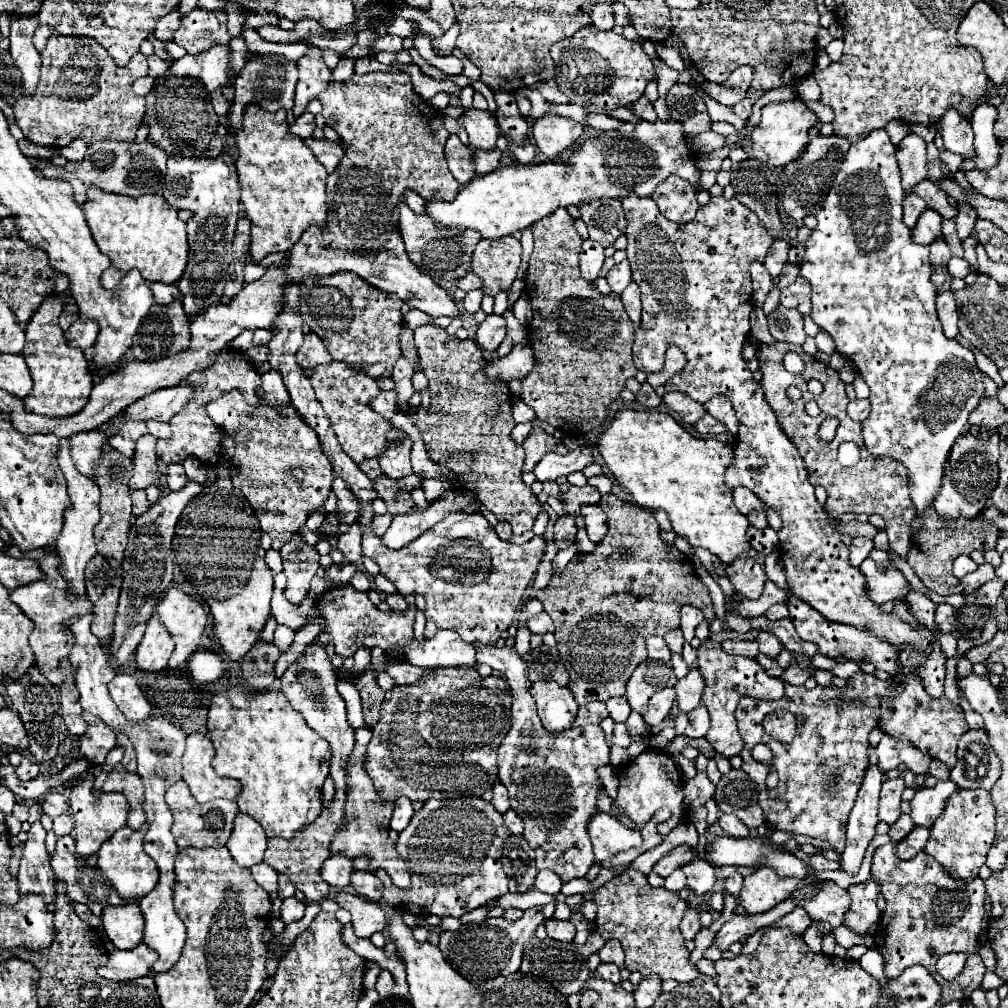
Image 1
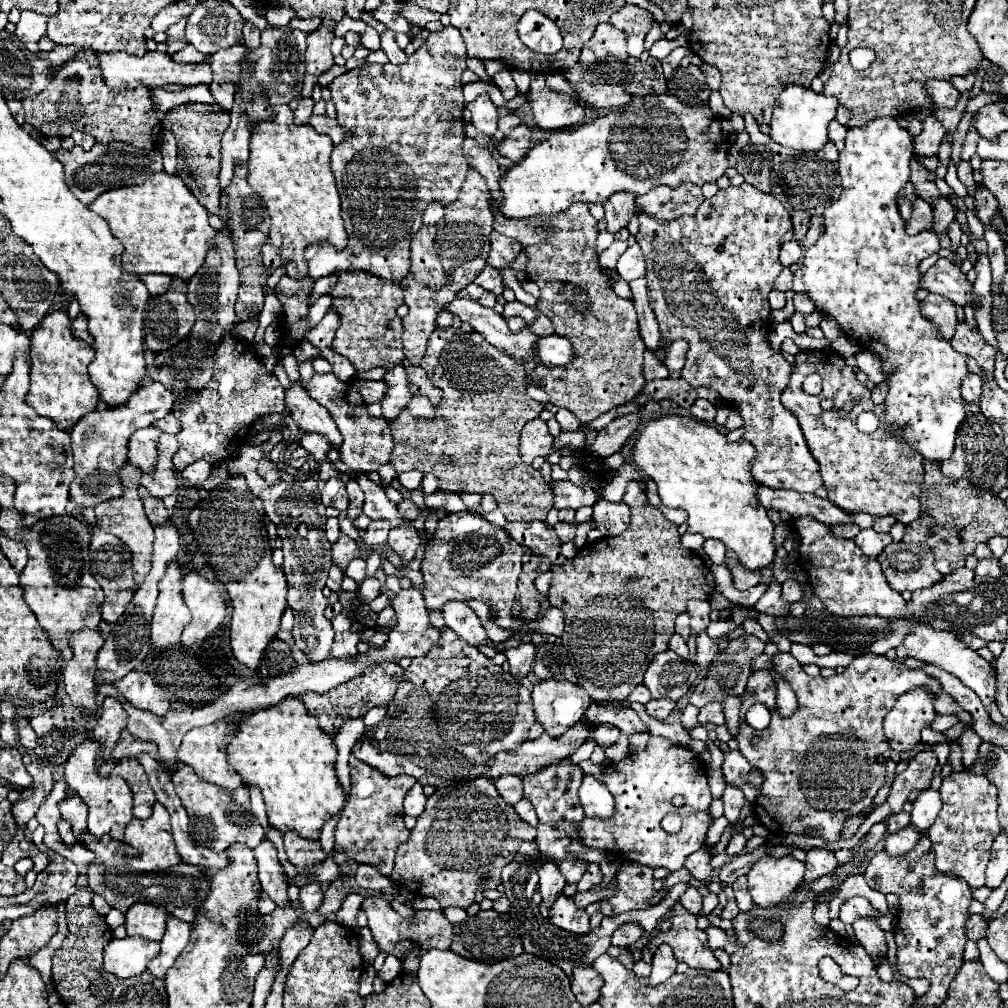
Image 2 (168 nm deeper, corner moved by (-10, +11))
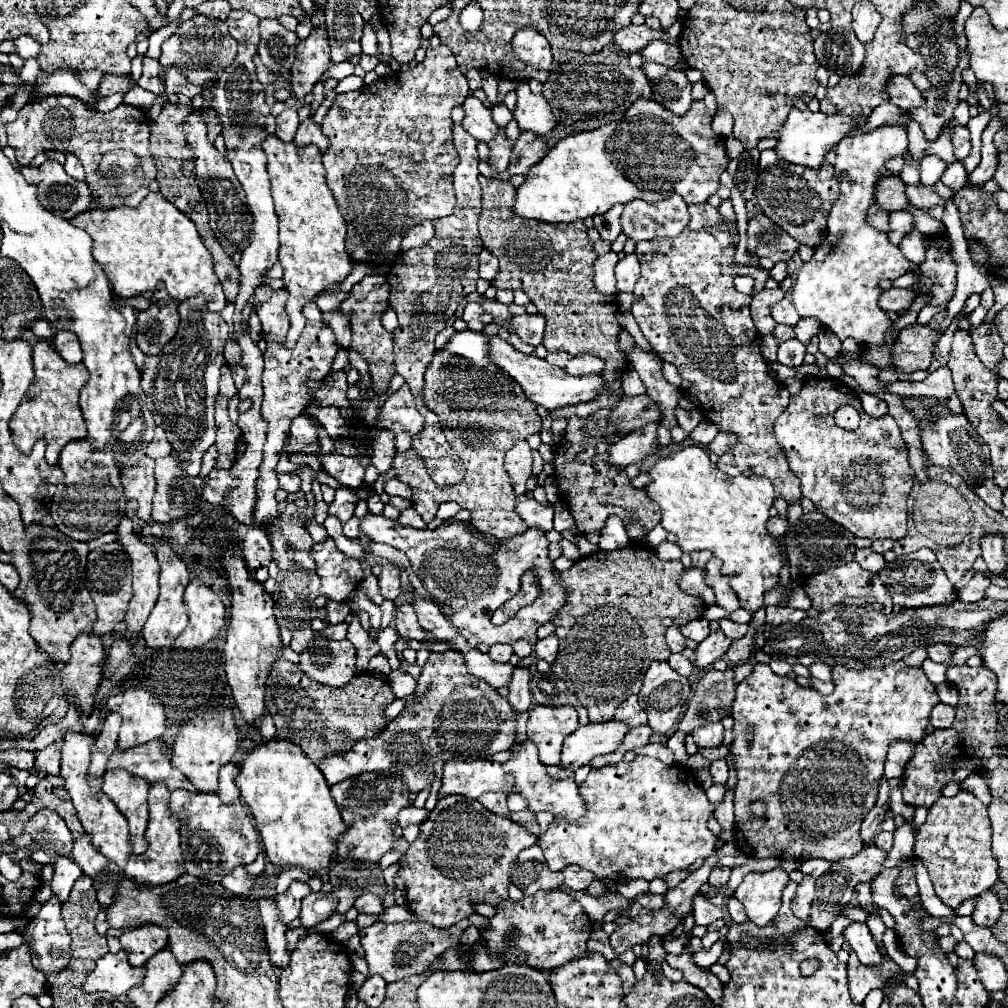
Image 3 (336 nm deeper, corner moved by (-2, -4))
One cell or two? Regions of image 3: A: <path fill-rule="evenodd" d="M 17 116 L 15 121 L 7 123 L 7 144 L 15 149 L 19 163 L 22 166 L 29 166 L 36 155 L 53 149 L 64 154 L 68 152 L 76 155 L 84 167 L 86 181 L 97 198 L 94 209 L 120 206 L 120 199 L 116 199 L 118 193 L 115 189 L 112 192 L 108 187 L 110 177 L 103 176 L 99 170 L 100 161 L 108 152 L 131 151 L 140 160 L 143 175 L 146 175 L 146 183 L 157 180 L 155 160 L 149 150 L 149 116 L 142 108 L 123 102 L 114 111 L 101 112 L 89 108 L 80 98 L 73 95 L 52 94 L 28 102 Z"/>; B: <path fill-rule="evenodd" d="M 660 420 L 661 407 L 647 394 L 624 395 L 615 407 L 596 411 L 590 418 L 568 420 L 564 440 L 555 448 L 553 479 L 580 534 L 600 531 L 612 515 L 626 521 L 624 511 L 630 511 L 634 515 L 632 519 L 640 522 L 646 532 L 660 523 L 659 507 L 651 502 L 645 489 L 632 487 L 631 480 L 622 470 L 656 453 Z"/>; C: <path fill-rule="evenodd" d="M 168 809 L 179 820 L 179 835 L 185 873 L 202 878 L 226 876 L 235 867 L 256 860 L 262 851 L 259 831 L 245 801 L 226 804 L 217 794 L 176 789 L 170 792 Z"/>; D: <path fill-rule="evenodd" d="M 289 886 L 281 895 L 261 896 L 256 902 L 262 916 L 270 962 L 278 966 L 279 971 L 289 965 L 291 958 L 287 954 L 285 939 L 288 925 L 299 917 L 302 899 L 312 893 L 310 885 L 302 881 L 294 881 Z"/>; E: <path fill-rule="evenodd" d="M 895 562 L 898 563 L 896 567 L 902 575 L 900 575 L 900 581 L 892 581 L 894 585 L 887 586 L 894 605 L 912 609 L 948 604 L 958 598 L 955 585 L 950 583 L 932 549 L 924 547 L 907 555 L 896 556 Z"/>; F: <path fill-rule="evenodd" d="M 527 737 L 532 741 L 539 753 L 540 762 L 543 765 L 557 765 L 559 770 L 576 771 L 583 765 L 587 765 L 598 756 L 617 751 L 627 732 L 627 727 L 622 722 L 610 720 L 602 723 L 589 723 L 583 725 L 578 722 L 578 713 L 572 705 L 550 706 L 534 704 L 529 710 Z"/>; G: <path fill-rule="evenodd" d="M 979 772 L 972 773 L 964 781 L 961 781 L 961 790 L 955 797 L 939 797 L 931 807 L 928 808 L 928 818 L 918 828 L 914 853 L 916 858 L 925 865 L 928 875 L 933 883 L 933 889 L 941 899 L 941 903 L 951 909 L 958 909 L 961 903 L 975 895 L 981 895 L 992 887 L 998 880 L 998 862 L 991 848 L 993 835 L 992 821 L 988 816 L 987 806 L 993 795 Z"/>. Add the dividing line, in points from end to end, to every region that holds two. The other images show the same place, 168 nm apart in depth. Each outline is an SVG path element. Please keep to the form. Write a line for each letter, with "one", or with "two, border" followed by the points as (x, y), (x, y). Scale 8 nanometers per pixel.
A: one
B: two, border (657, 424), (649, 422), (633, 428), (606, 449), (605, 461), (621, 469)
C: one
D: two, border (274, 897), (279, 918), (287, 926)
E: one
F: two, border (580, 726), (564, 738), (558, 765)
G: two, border (961, 790), (969, 790), (986, 806)

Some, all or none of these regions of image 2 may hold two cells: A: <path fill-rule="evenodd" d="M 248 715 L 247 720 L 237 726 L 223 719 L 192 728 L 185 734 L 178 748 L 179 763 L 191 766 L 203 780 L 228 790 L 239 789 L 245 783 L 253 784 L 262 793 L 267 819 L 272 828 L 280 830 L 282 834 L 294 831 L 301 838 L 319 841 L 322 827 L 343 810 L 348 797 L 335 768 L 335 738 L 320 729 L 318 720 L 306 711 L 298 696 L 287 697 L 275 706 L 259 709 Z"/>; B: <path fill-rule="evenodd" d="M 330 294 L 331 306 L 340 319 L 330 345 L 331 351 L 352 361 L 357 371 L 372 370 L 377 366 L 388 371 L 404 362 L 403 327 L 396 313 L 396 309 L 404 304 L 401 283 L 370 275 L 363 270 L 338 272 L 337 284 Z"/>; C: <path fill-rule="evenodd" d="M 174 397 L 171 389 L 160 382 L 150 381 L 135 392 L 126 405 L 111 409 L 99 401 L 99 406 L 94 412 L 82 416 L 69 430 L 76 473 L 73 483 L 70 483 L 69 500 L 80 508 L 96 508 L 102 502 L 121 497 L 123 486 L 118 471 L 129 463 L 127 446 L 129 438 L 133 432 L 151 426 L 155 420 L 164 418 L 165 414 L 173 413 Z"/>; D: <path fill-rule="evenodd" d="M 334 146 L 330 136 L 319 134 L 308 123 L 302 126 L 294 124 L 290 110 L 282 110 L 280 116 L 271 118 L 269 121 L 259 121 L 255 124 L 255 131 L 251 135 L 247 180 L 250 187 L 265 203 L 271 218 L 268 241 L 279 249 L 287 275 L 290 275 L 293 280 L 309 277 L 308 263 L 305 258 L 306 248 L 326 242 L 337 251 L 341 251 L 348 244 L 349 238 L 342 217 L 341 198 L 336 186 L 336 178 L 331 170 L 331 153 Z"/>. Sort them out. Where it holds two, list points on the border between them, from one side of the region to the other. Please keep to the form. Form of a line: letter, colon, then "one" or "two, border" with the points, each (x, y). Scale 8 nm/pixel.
A: two, border (236, 726), (233, 733), (227, 737), (226, 758), (230, 766), (245, 782)
B: one
C: one
D: one

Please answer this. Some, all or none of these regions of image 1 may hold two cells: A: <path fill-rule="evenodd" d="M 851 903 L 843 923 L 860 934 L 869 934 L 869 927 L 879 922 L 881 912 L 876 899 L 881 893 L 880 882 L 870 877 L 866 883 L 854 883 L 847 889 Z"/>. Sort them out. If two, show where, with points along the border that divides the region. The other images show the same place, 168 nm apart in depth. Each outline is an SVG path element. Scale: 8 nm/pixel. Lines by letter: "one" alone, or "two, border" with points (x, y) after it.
A: one

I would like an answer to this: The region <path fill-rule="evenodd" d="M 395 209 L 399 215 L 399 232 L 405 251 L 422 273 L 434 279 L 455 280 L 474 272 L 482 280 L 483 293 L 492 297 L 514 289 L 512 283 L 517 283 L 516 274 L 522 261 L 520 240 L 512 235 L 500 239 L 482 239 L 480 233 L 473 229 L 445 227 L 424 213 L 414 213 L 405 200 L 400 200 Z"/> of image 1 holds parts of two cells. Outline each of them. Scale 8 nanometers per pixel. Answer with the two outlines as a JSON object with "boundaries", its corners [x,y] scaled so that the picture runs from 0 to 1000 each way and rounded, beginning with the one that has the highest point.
{"boundaries":[[[[397,198],[392,207],[396,213],[396,230],[402,249],[419,271],[431,277],[451,278],[467,270],[468,252],[478,238],[474,229],[441,225],[421,211],[411,211],[402,198]]],[[[508,233],[496,235],[496,237],[478,237],[473,241],[467,258],[467,270],[478,278],[477,288],[481,293],[492,295],[496,290],[510,287],[513,278],[513,270],[518,259],[518,243],[516,238]]]]}

